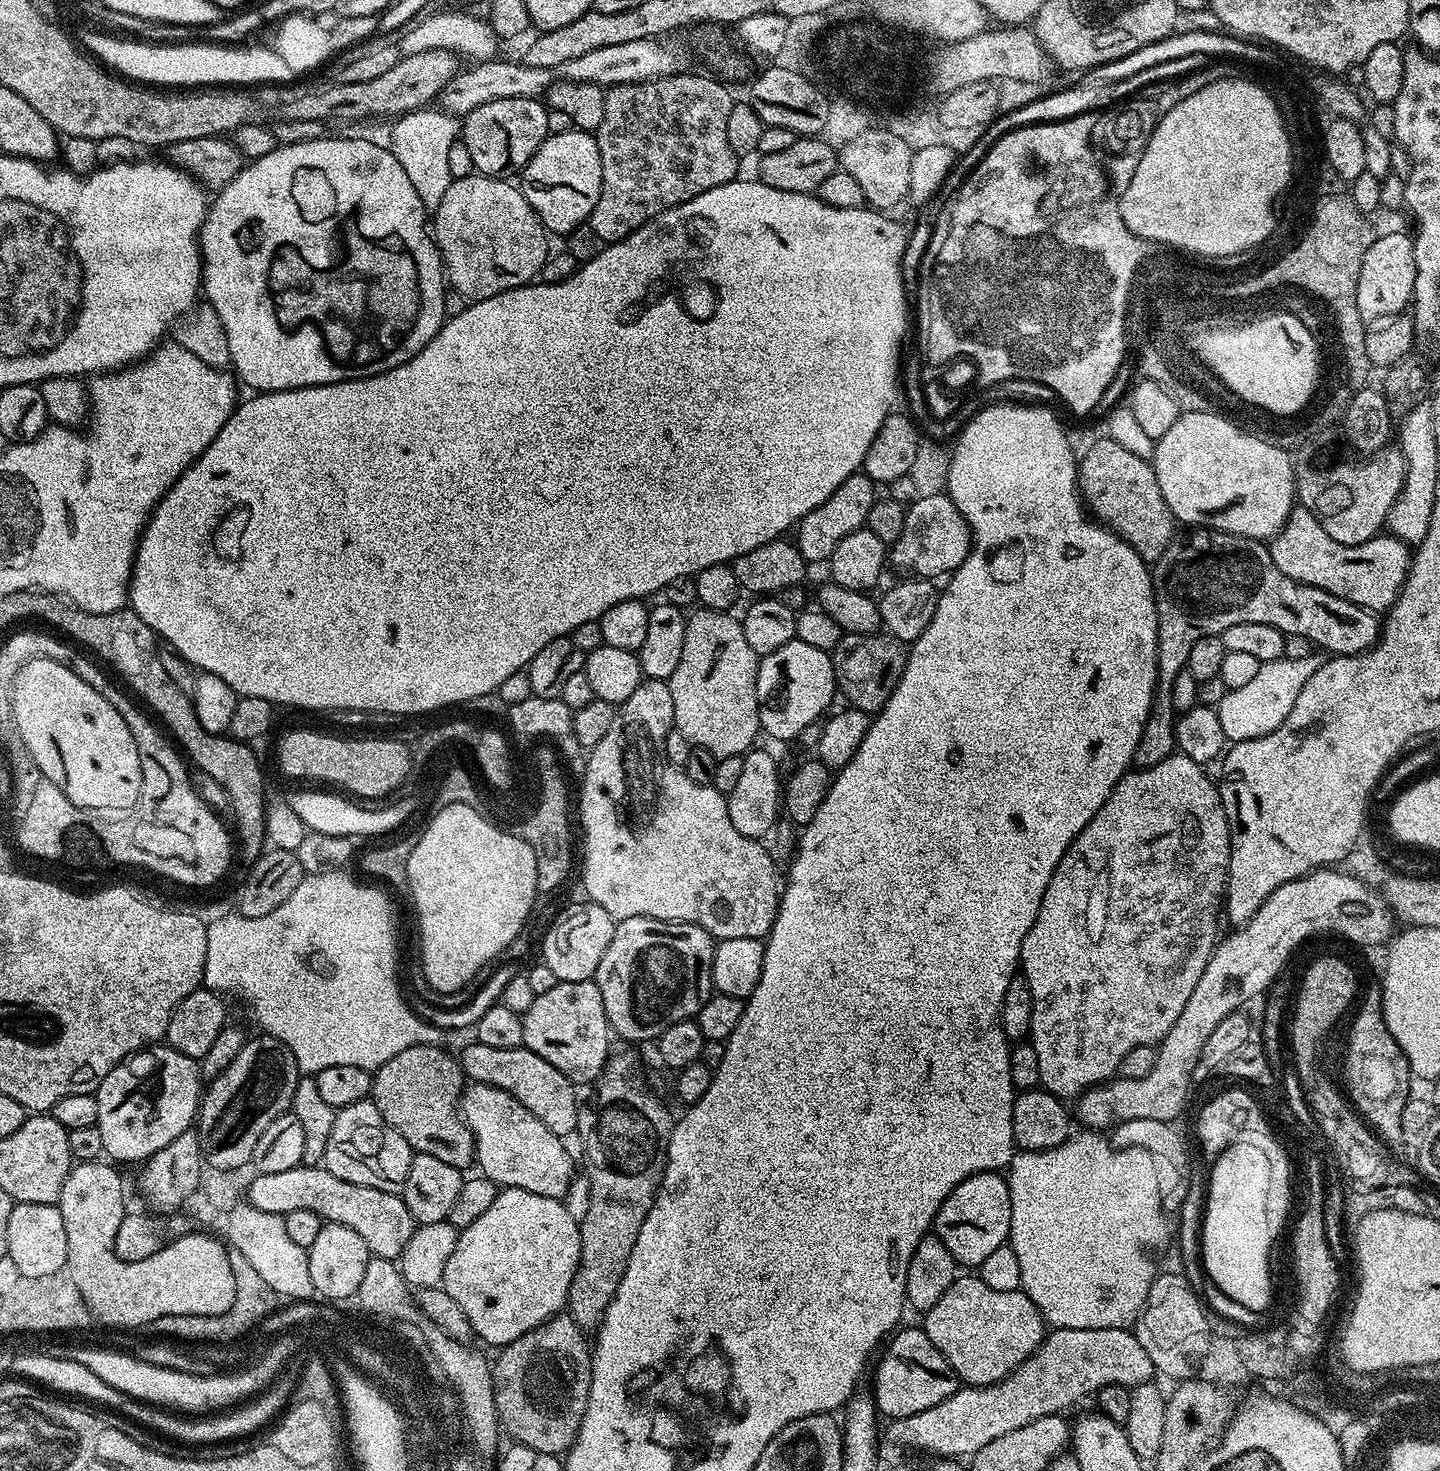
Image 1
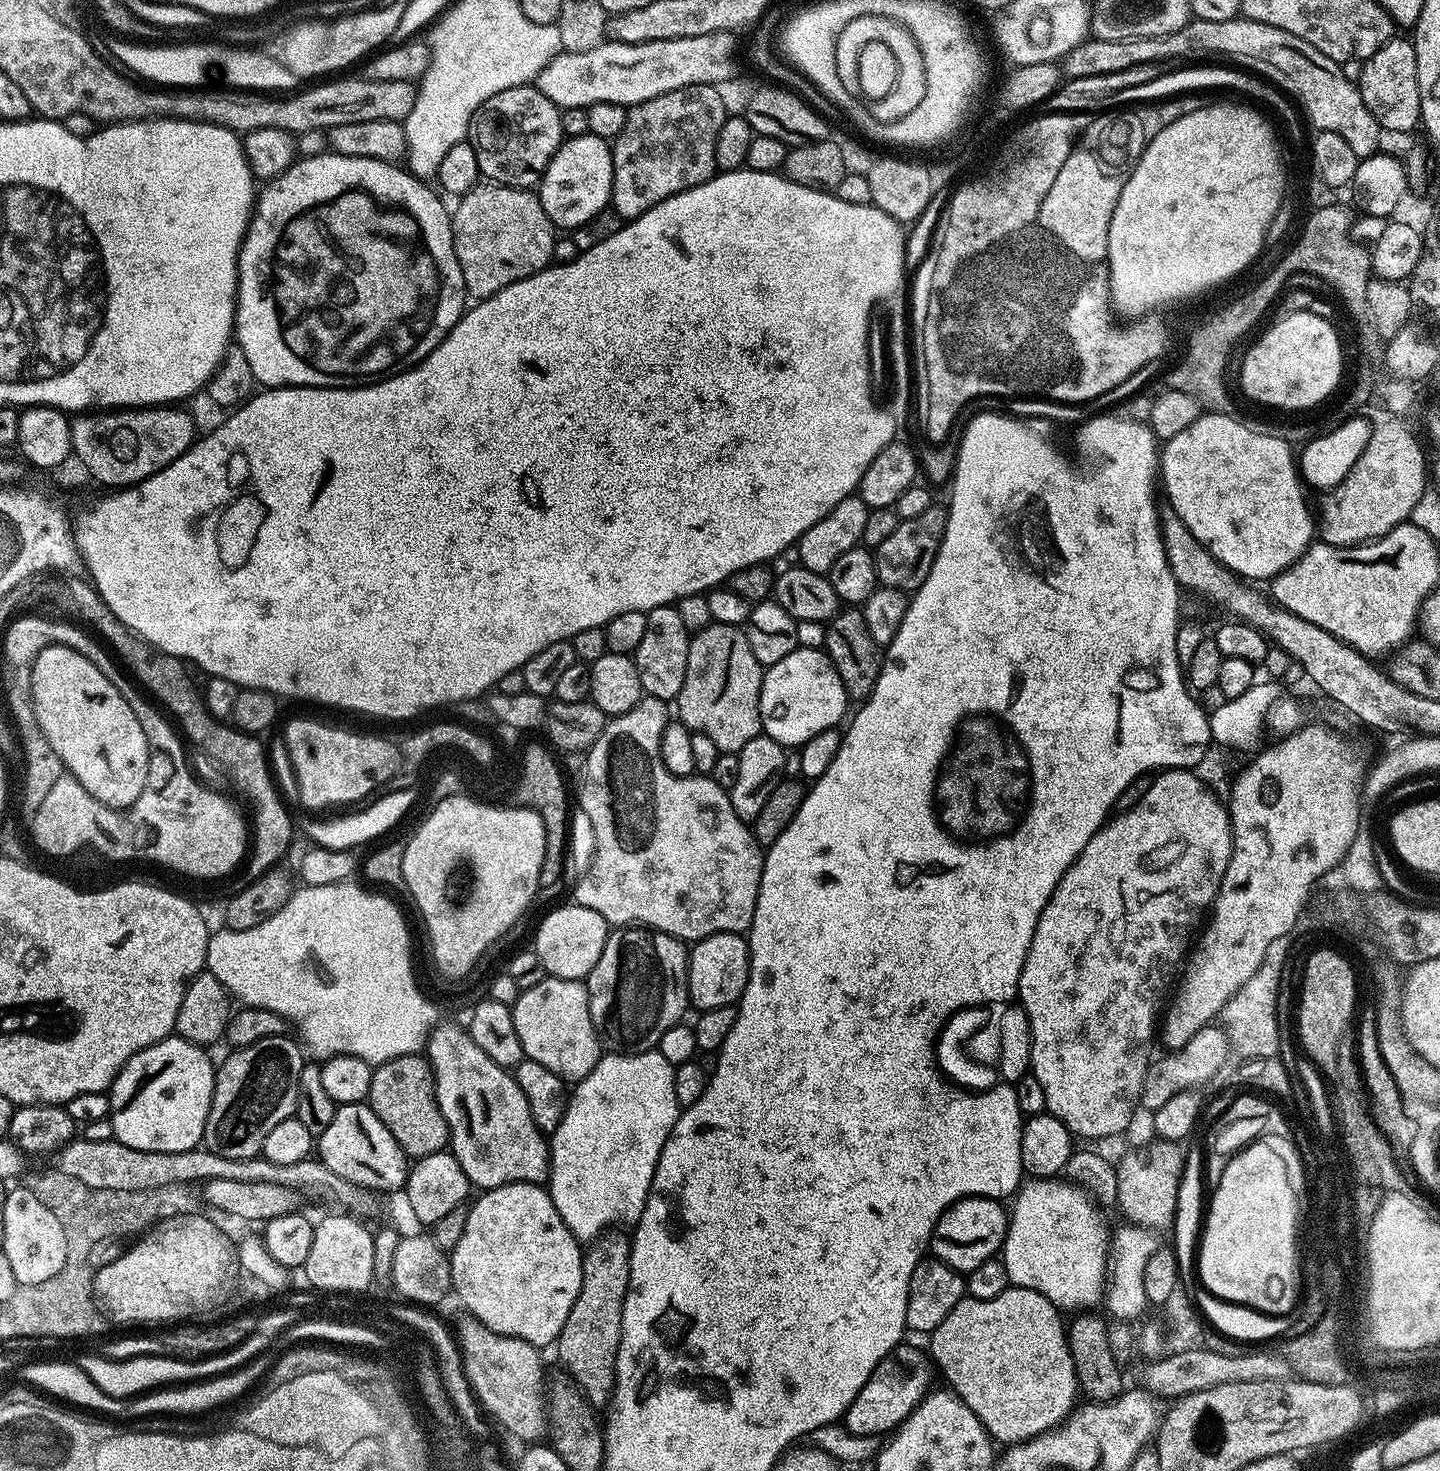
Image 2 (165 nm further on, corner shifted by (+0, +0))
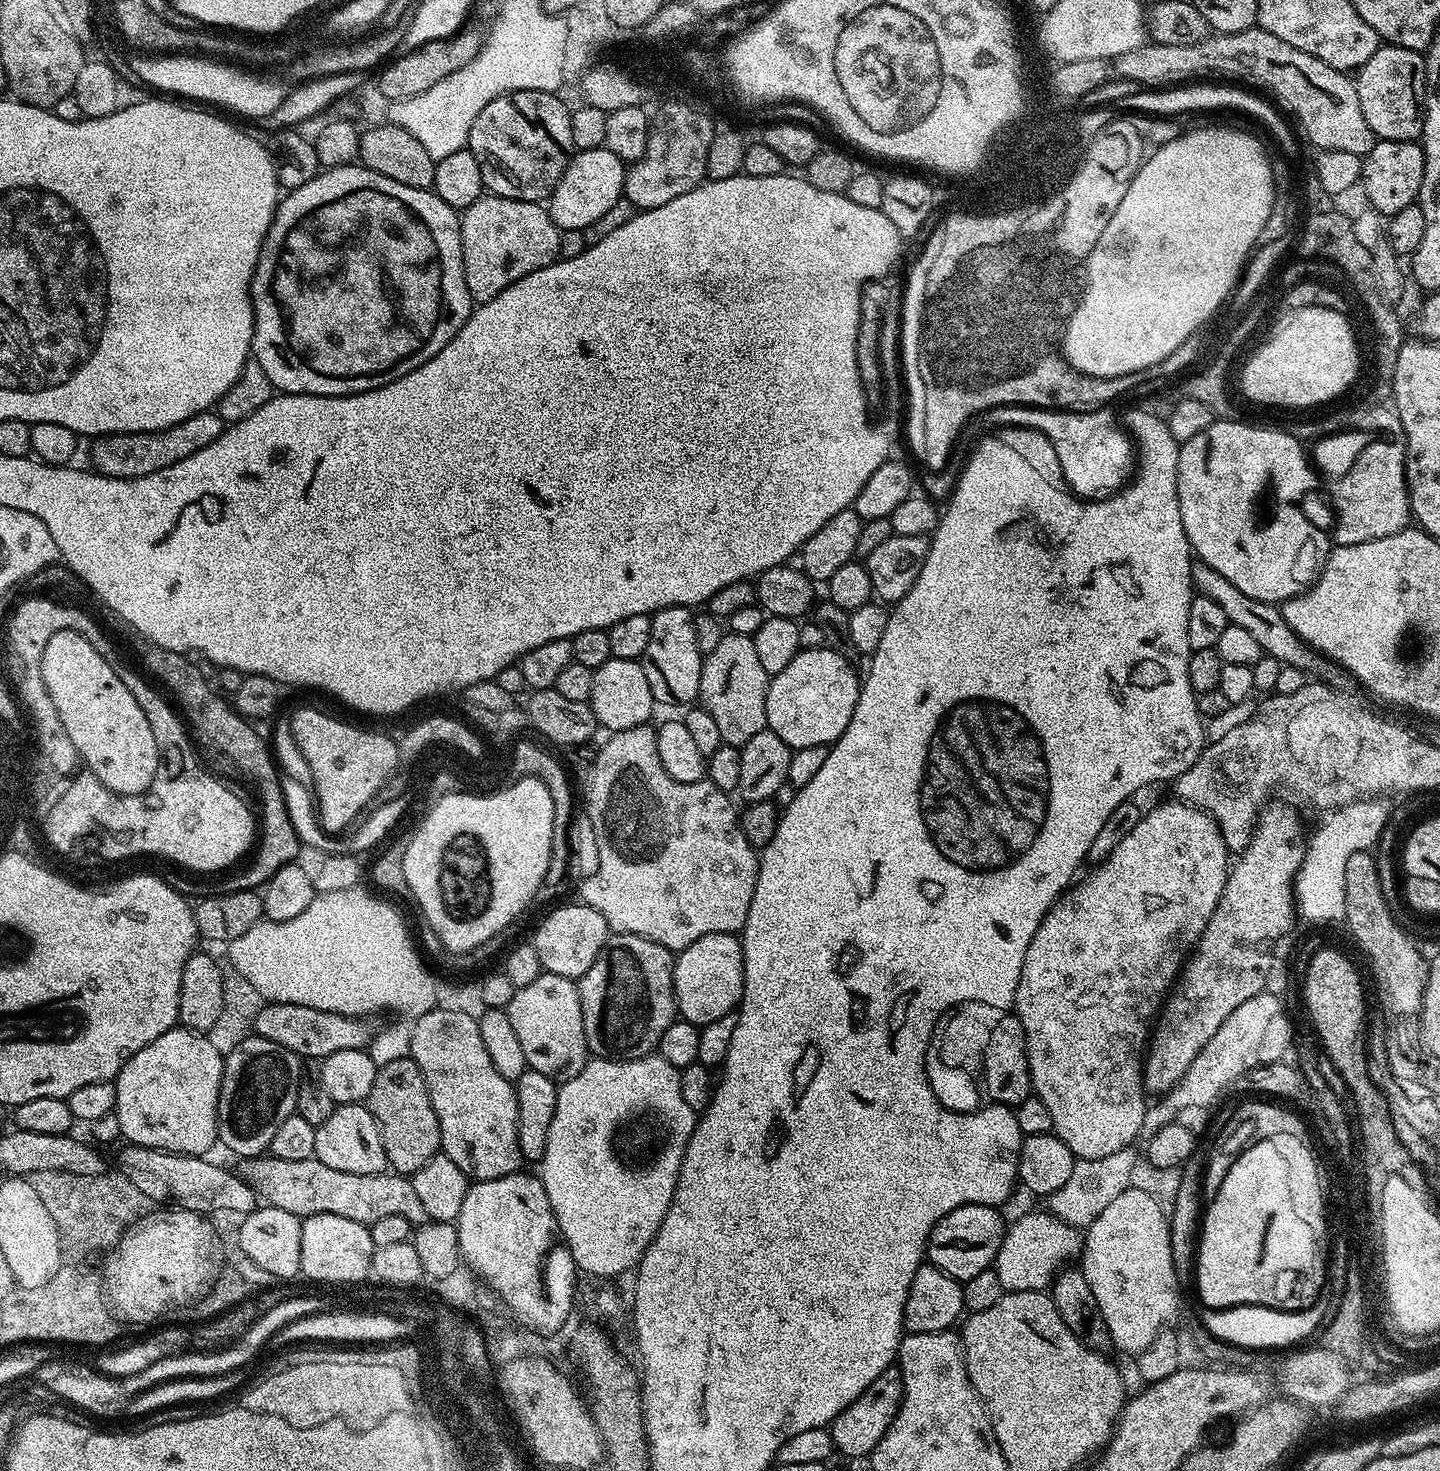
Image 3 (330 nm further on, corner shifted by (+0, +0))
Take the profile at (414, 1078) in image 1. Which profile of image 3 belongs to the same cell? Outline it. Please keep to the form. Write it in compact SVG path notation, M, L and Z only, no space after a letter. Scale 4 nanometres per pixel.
M411 1055L394 1058L394 1062L386 1062L377 1067L374 1086L370 1086L366 1106L372 1111L372 1116L380 1128L382 1146L386 1150L386 1158L388 1159L388 1168L393 1173L411 1174L422 1170L422 1166L426 1166L426 1162L430 1162L430 1158L434 1158L441 1151L438 1114L434 1114L434 1106L430 1102L426 1078L422 1078L422 1070Z

